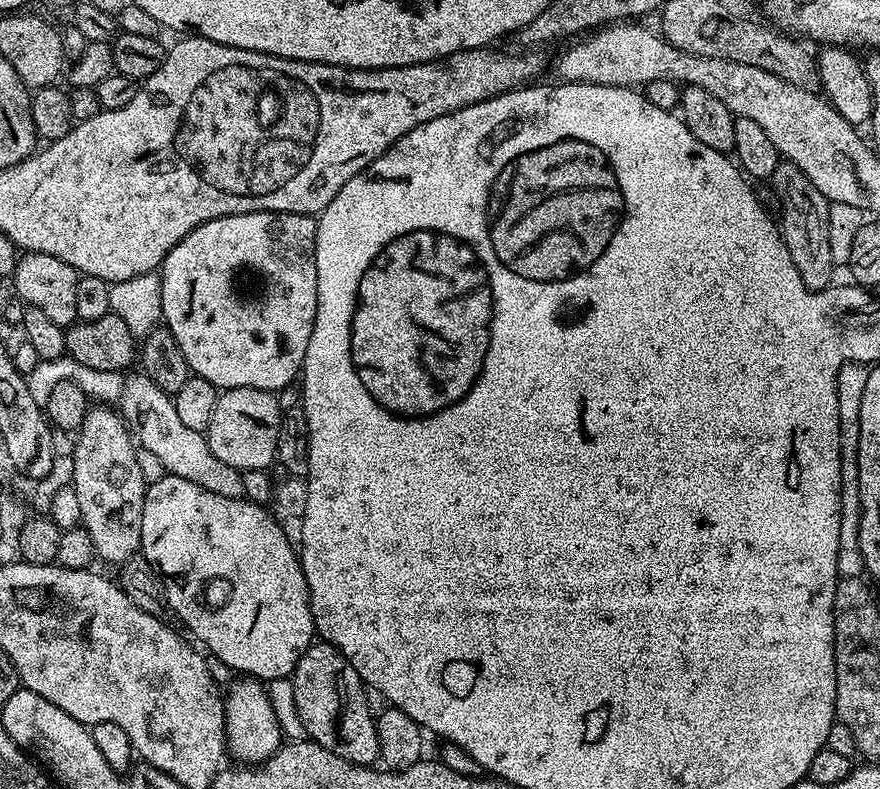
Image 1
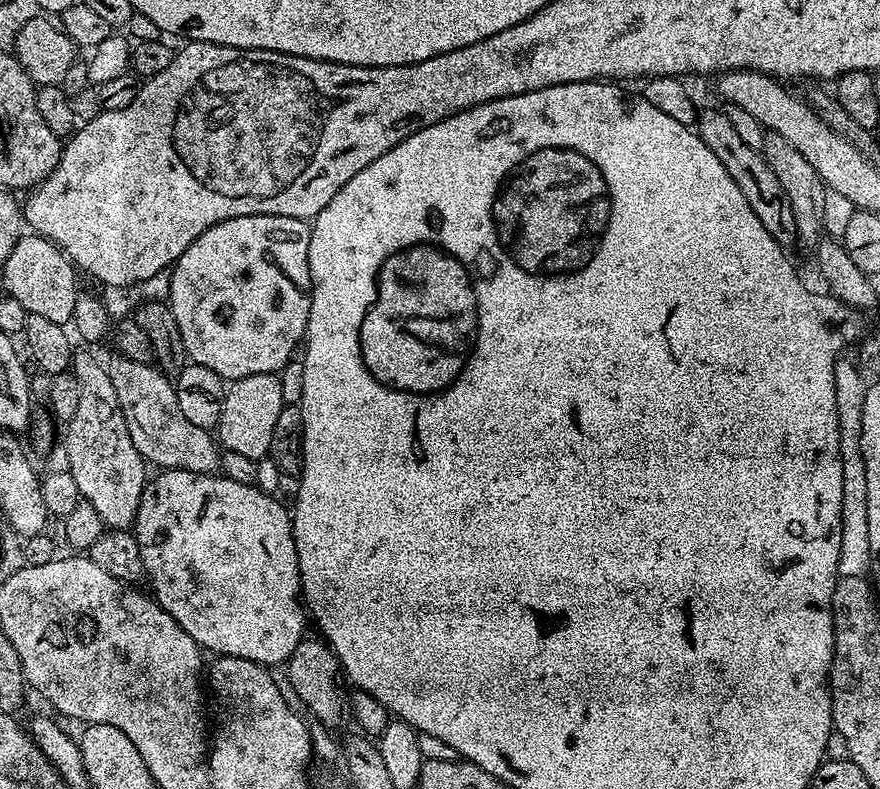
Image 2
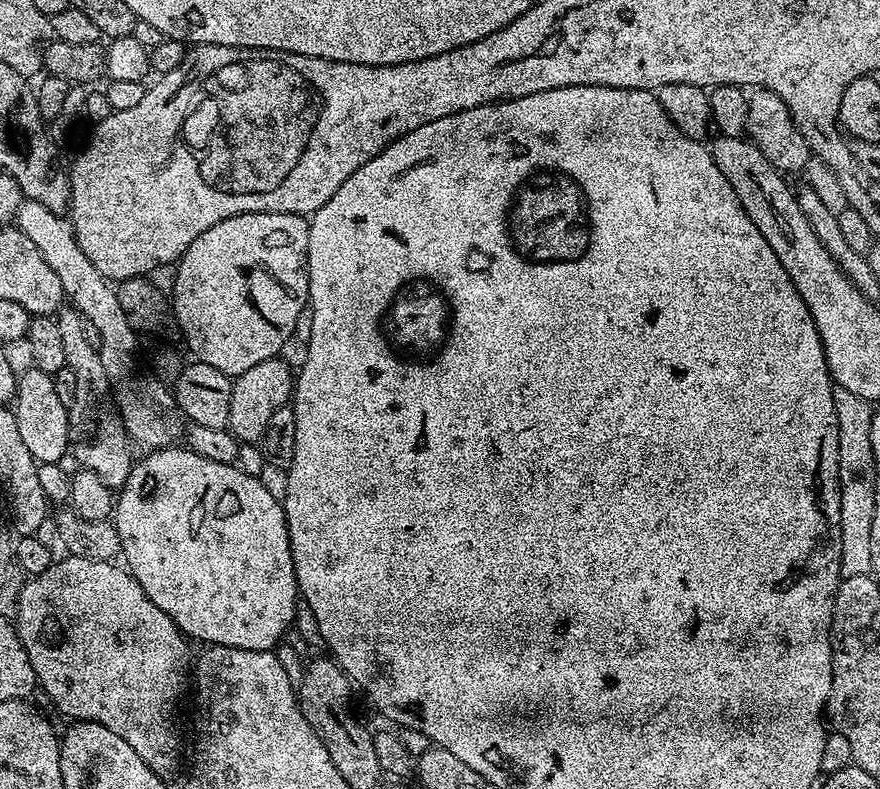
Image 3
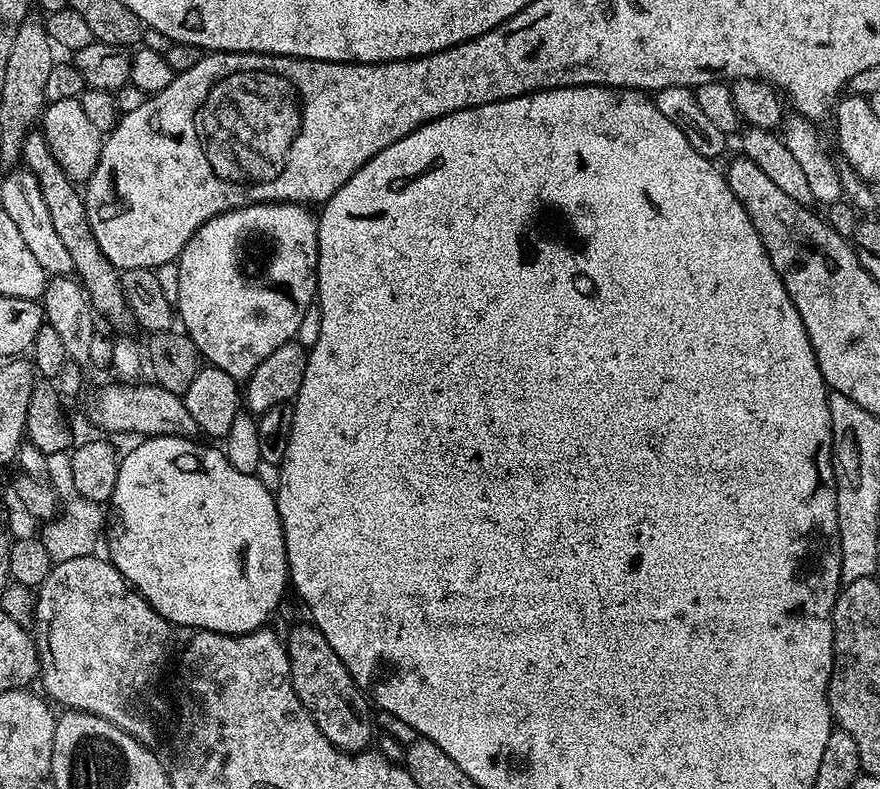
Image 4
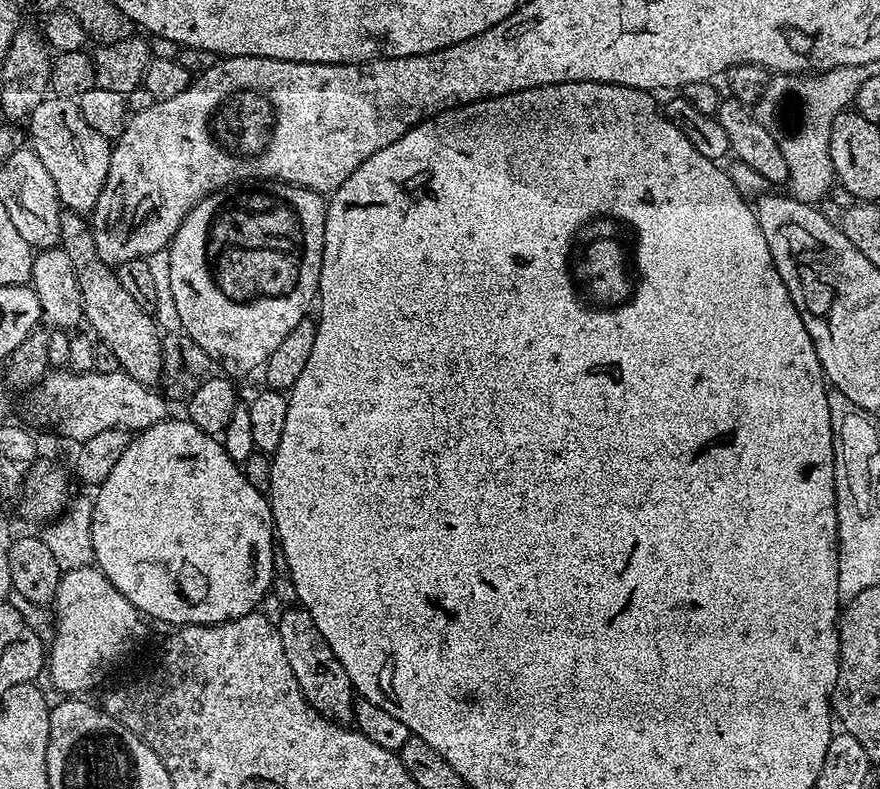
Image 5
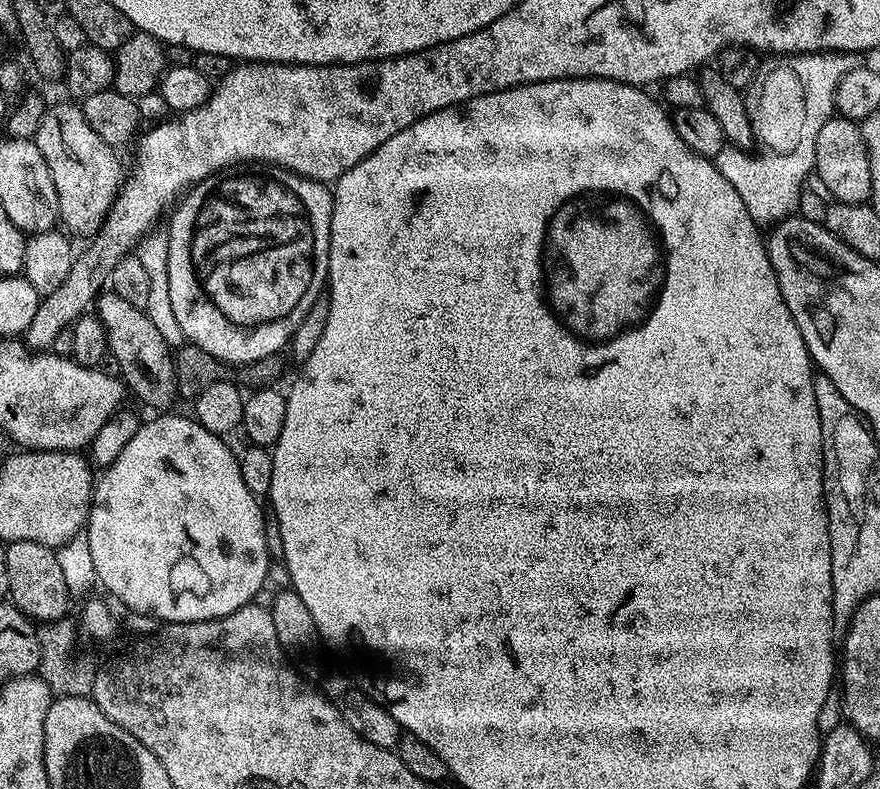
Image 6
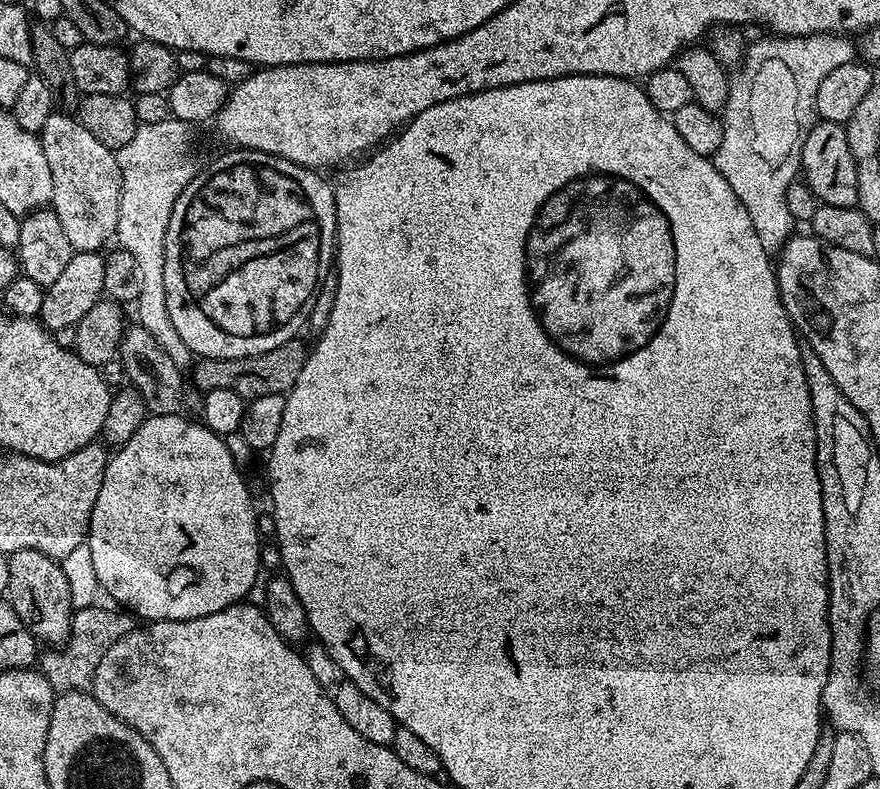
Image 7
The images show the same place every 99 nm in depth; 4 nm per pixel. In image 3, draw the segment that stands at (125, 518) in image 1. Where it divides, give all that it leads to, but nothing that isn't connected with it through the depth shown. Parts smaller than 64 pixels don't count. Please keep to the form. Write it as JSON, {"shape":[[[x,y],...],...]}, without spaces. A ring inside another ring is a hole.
{"shape":[[[71,306],[61,307],[55,313],[58,331],[65,346],[66,366],[74,370],[74,402],[67,405],[70,451],[77,456],[80,468],[89,468],[106,486],[113,490],[123,488],[134,463],[133,445],[120,418],[120,409],[112,396],[112,387],[102,367],[99,347],[88,341],[90,328],[80,312]],[[129,444],[129,445],[128,445]],[[132,447],[132,448],[131,448]]]}

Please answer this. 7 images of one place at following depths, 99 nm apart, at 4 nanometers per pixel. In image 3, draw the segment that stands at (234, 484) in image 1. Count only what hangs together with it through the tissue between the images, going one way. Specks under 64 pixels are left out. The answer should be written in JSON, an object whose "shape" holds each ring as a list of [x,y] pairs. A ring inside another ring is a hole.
{"shape":[[[25,199],[18,210],[14,224],[15,227],[22,230],[22,234],[26,234],[26,238],[30,238],[30,242],[34,242],[34,246],[38,246],[42,258],[46,258],[46,262],[49,263],[50,270],[54,270],[54,274],[58,274],[58,282],[62,282],[62,290],[70,301],[71,307],[80,312],[85,321],[94,329],[95,335],[96,332],[100,335],[98,347],[102,367],[106,370],[106,378],[112,387],[112,396],[116,399],[116,407],[120,409],[120,418],[124,422],[124,429],[128,431],[129,437],[137,445],[139,445],[138,443],[145,444],[145,449],[148,450],[175,445],[179,441],[176,439],[179,436],[181,439],[182,436],[181,417],[178,415],[175,395],[170,391],[169,385],[161,380],[151,367],[144,365],[143,368],[140,365],[140,360],[136,357],[138,334],[132,329],[130,322],[126,322],[126,314],[122,314],[122,305],[118,303],[115,287],[105,280],[104,275],[94,266],[94,262],[90,262],[90,258],[86,258],[86,254],[78,246],[76,235],[72,233],[71,223],[67,219],[56,216],[50,210],[46,210],[46,206],[42,206],[42,202]]]}

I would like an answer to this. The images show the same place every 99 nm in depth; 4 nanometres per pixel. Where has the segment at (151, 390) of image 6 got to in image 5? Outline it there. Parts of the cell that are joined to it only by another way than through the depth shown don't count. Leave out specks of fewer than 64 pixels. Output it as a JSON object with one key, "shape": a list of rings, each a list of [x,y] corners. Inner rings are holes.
{"shape":[[[61,211],[59,247],[70,254],[80,283],[80,303],[84,305],[84,320],[100,335],[99,339],[114,350],[120,371],[149,386],[161,383],[164,375],[164,346],[153,313],[147,312],[120,285],[113,265],[98,254],[92,225],[81,213]]]}

